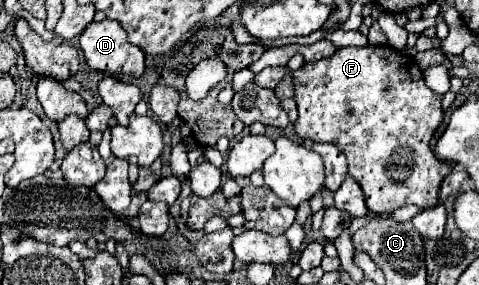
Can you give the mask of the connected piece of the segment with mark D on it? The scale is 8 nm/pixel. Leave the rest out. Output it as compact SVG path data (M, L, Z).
M106 18L102 22L90 22L84 28L84 32L80 34L80 48L82 48L86 64L90 68L106 72L108 76L112 76L116 80L140 78L144 72L144 52L128 42L128 32L114 20Z

